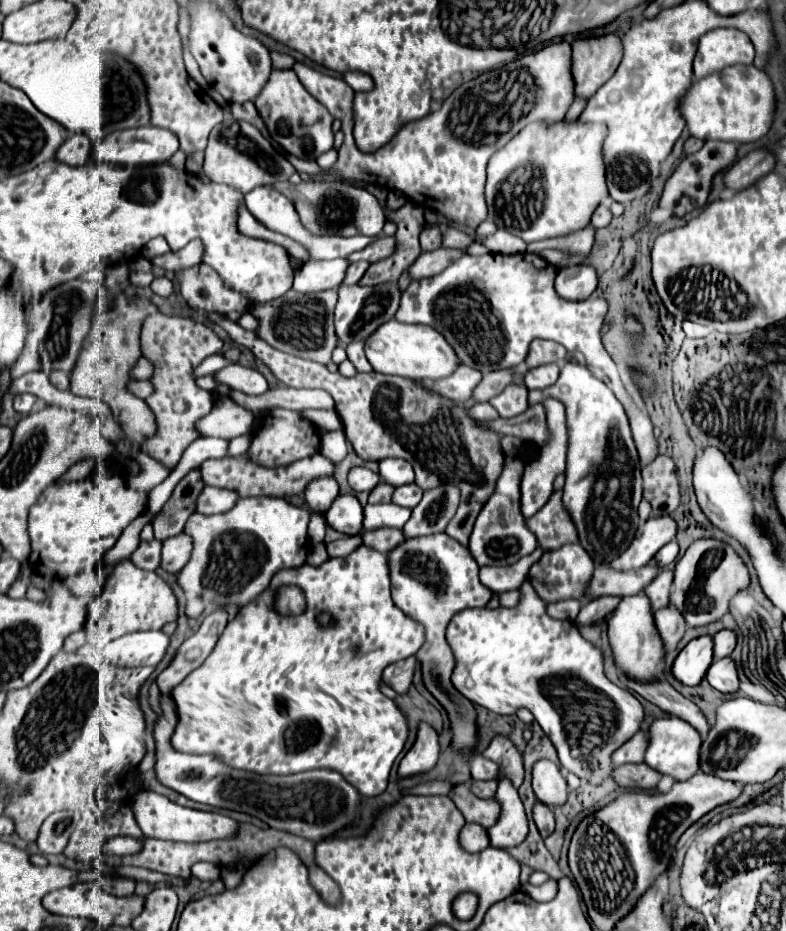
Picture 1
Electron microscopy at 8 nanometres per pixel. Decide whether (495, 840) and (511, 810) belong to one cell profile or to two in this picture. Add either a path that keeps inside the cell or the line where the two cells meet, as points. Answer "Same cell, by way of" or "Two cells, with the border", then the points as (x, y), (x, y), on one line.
Same cell, by way of (502, 825)

